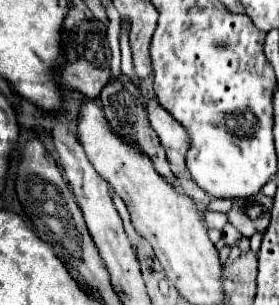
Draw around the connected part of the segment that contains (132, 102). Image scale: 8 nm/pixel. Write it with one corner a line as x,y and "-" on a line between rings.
121,75
117,81
111,81
107,83
107,87
101,91
99,95
101,99
101,105
105,109
105,117
109,119
111,123
111,129
117,131
121,137
129,139
129,141
137,141
141,145
141,149
151,157
155,169
169,181
173,183
175,181
175,175
171,173
171,167
169,167
169,161
165,157
165,151
157,139
157,133
151,129
149,121
147,121
147,113
145,113
145,107
141,105
141,99
139,99
139,89
131,83
131,79
127,75

